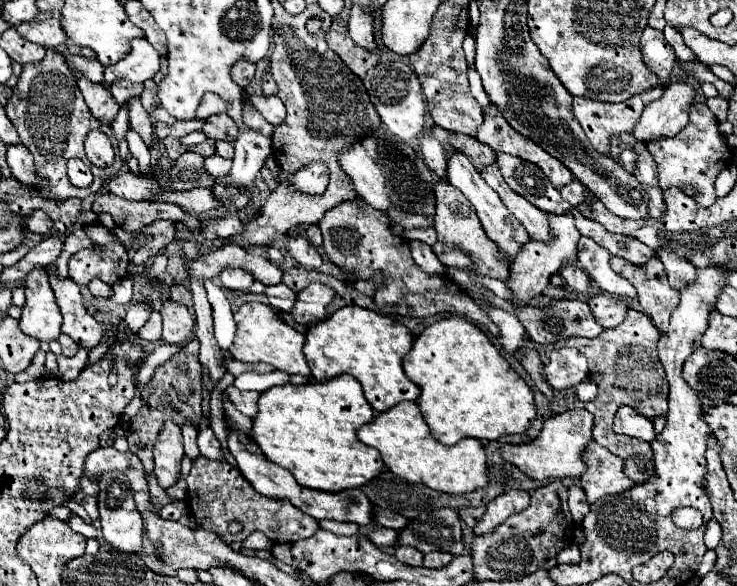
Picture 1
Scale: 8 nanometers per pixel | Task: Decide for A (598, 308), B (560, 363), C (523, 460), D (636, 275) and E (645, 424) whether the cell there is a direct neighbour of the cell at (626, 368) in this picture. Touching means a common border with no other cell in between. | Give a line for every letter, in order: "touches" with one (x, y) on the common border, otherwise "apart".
A: touches (620, 322)
B: touches (579, 352)
C: touches (593, 421)
D: touches (650, 319)
E: touches (629, 435)

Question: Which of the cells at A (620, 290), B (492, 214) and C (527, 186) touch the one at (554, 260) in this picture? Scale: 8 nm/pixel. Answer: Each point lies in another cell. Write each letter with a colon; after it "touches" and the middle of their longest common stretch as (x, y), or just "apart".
A: touches (576, 249)
B: touches (520, 248)
C: touches (559, 213)

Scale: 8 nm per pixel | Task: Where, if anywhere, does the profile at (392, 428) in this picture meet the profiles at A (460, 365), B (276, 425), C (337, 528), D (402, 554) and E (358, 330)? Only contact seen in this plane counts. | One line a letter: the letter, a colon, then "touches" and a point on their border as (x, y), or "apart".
A: touches (436, 438)
B: touches (367, 444)
C: apart
D: apart
E: touches (396, 404)

